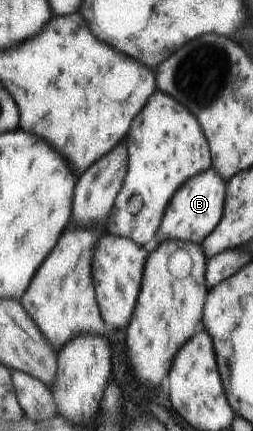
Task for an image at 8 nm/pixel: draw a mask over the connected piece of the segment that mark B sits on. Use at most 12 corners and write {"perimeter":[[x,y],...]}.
{"perimeter":[[214,166],[172,196],[152,245],[200,245],[225,206]]}

